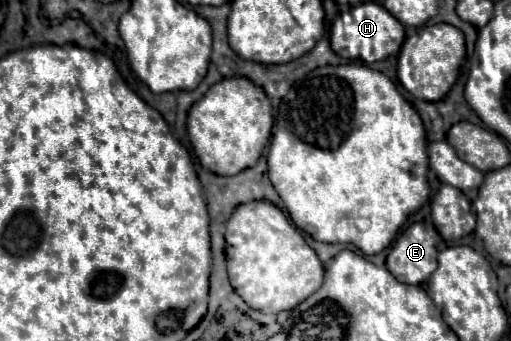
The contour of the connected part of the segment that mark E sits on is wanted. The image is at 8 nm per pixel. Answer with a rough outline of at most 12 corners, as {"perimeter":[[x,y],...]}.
{"perimeter":[[416,222],[394,242],[386,268],[420,284],[437,268],[440,236]]}

